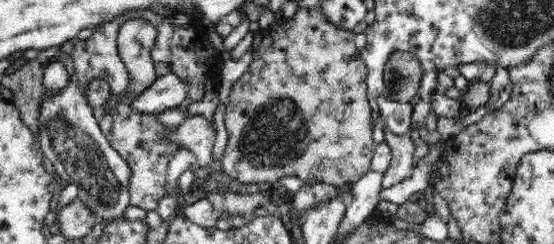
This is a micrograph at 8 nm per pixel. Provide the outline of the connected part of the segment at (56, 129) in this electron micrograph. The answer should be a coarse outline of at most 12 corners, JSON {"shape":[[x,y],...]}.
{"shape":[[75,73],[36,115],[40,150],[99,221],[130,205],[130,167]]}

